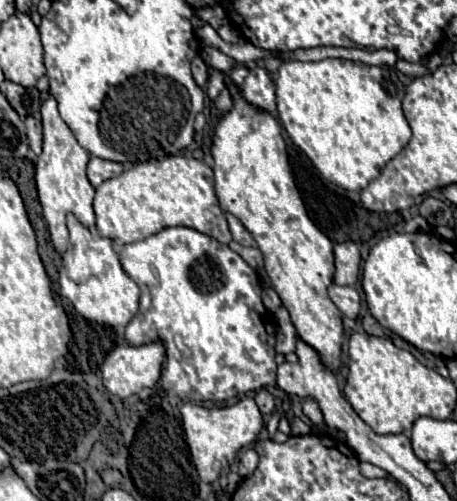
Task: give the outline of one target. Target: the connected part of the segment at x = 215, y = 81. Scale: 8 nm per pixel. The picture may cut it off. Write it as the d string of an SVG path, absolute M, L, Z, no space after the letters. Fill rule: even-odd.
M214 71L212 77L210 77L208 91L206 91L206 95L208 95L208 99L210 99L210 107L214 107L214 101L216 101L218 93L220 93L222 89L224 89L224 77L222 77L220 71Z

